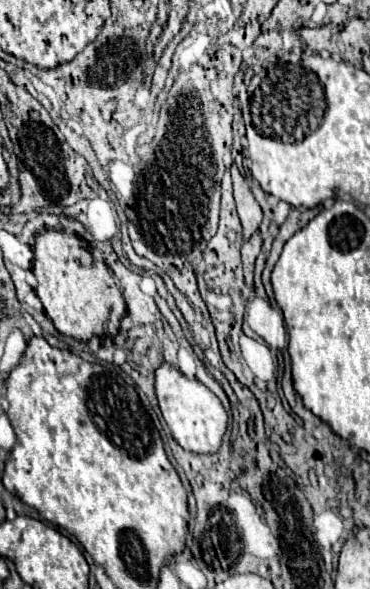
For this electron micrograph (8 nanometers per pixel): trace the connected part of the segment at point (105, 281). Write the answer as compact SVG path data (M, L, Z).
M43 231L35 239L33 275L37 279L37 297L45 313L61 335L89 341L91 337L115 337L127 311L121 291L113 281L113 273L105 263L97 263L83 247L83 241L65 231Z

